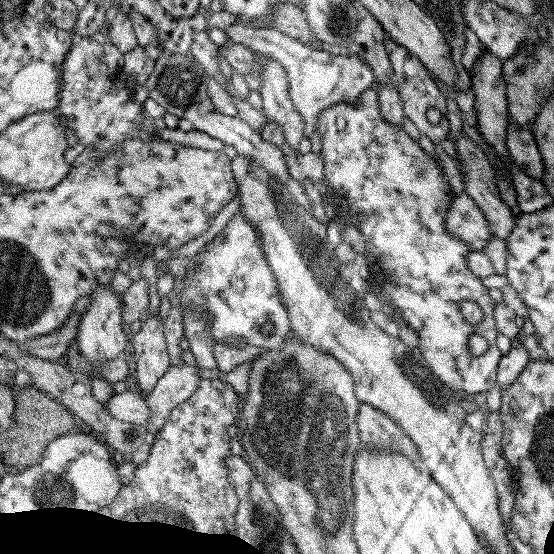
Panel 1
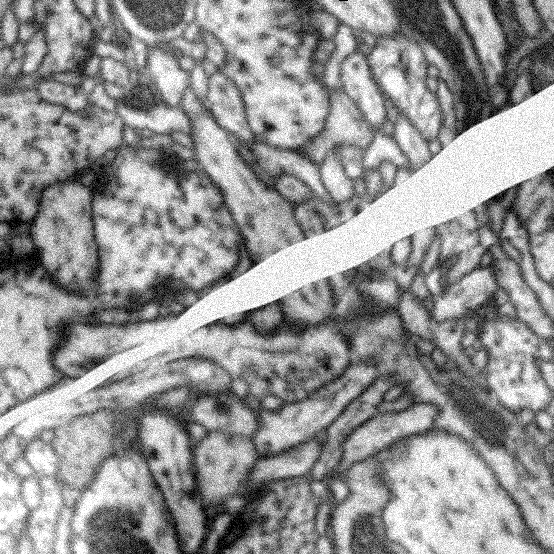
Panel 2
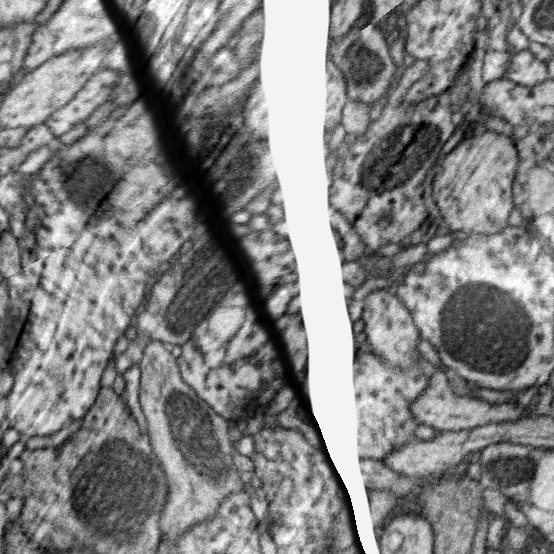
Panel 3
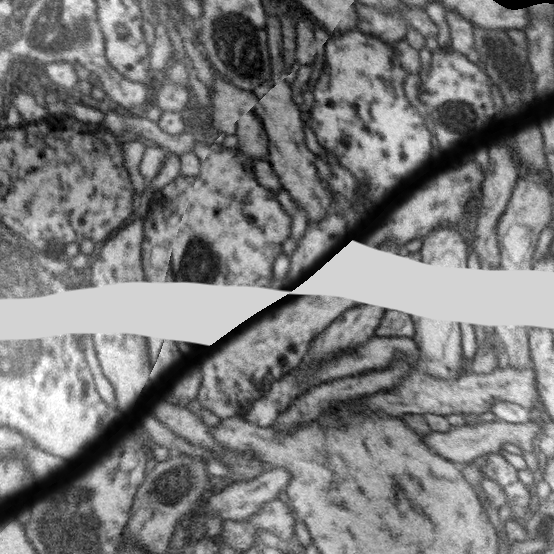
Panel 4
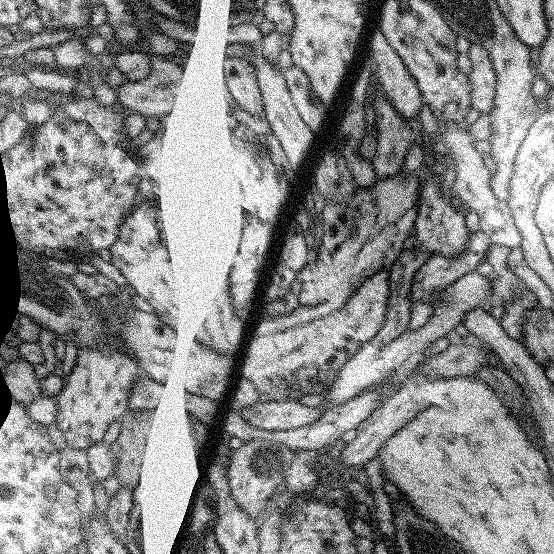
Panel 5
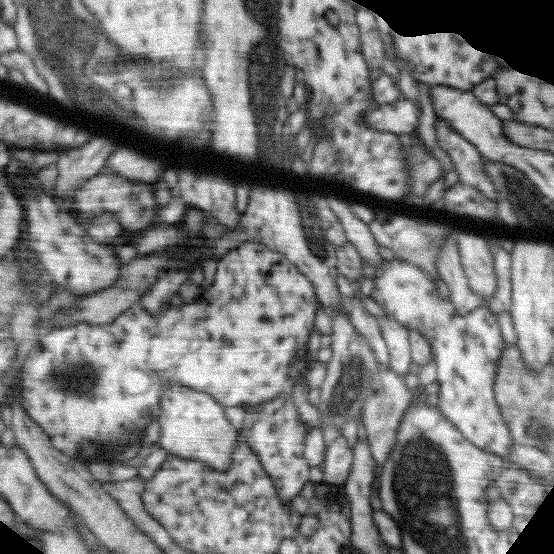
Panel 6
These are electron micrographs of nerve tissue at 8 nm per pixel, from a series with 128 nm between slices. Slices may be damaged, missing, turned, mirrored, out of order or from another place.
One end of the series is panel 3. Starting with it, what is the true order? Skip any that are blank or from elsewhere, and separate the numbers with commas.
3, 1, 6, 2, 5, 4

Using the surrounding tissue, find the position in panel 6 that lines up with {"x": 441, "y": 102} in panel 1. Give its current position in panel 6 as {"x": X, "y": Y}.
{"x": 491, "y": 194}

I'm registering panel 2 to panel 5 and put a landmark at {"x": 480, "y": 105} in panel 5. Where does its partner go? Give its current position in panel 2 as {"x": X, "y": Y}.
{"x": 437, "y": 124}

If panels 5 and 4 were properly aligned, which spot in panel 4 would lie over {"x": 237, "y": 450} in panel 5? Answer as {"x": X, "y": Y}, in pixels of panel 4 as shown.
{"x": 158, "y": 456}

